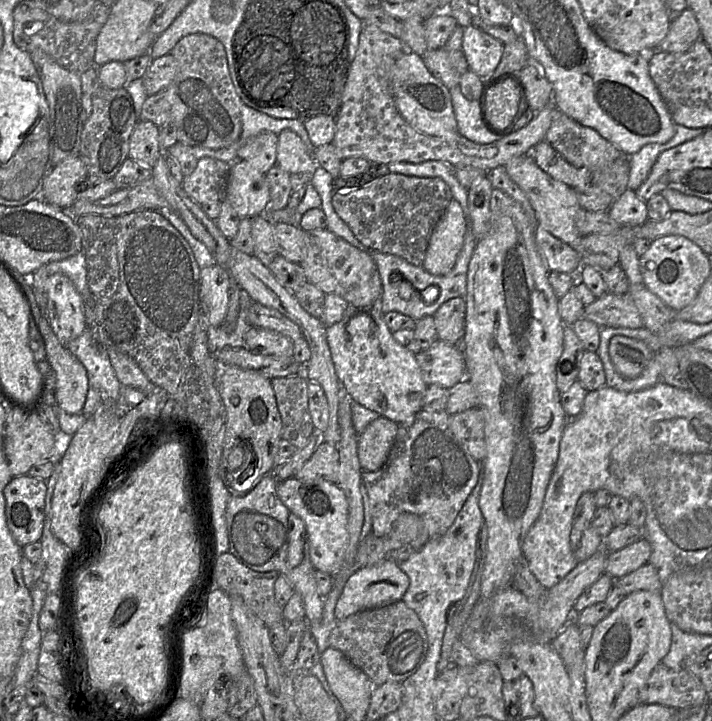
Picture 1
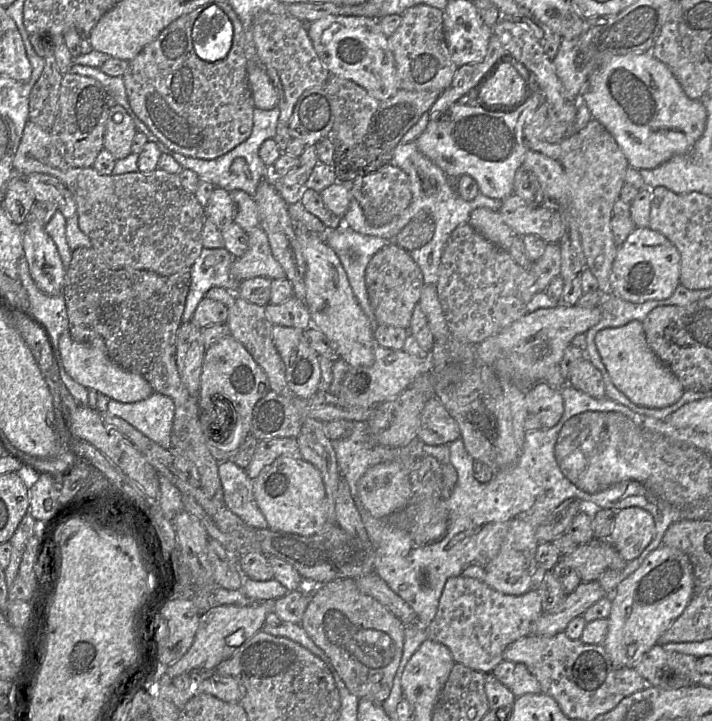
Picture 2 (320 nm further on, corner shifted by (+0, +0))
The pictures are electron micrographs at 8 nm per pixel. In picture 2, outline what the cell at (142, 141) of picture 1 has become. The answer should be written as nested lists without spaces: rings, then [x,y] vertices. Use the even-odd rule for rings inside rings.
[[[120,105],[112,106],[106,121],[104,148],[109,150],[116,160],[127,157],[132,153],[132,141],[137,131],[127,111]]]

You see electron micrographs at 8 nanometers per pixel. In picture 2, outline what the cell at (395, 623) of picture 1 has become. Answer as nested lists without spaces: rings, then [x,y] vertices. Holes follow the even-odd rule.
[[[353,579],[317,586],[300,626],[326,654],[352,694],[379,703],[388,698],[403,655],[405,626],[378,601],[362,593]]]

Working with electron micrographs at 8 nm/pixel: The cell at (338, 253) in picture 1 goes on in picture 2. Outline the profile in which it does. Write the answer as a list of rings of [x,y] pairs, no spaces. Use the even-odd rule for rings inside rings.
[[[260,226],[249,230],[248,249],[241,256],[236,257],[230,266],[231,276],[241,282],[254,277],[268,279],[286,278],[285,271],[274,258],[268,237]]]

